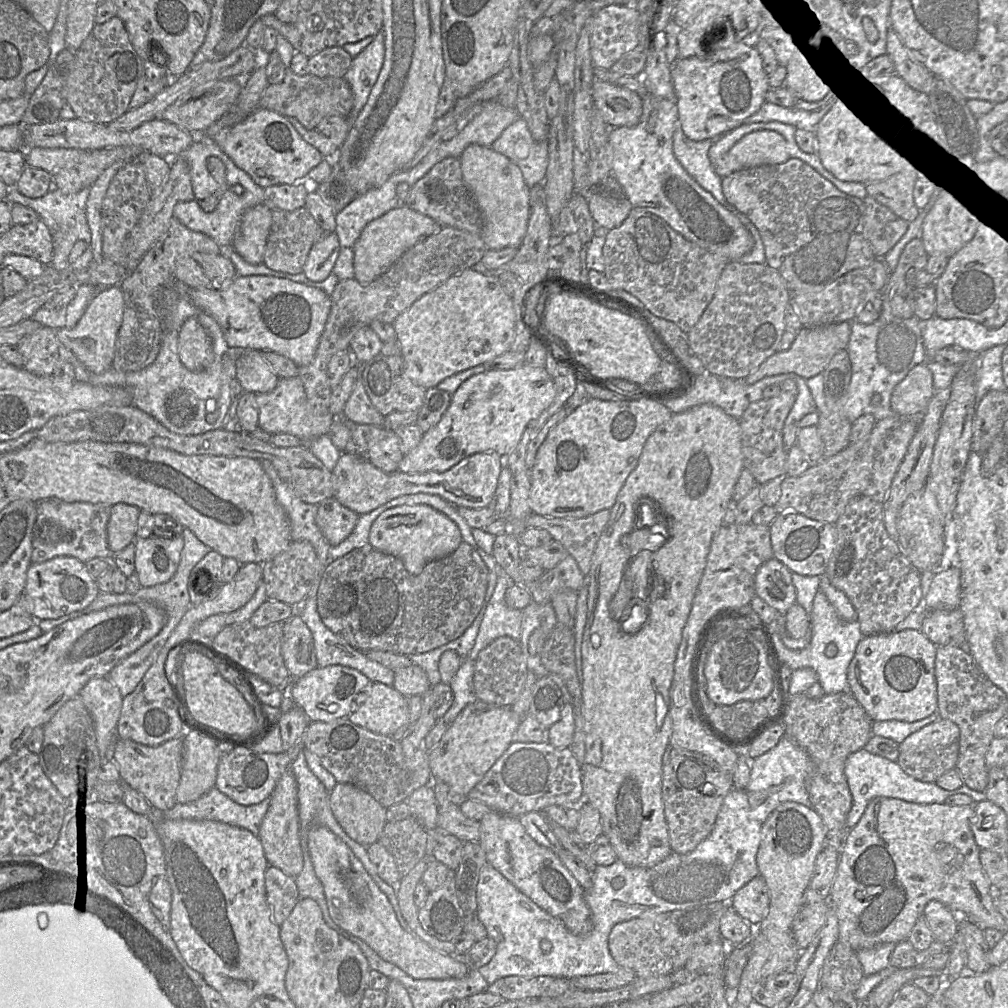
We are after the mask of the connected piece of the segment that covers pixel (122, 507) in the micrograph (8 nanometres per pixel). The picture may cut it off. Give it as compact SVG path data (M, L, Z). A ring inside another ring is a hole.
M125 503L111 506L106 532L108 547L113 554L134 541L140 511L138 507Z

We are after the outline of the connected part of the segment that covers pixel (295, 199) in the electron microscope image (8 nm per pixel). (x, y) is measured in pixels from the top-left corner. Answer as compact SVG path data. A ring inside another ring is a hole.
M273 185L264 188L262 203L270 210L293 211L305 205L307 193L303 185Z

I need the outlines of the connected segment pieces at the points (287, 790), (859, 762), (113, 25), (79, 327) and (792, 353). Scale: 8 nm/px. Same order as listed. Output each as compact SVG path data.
M289 767L277 781L270 796L268 810L257 834L268 864L285 874L296 877L303 868L303 854L300 845L300 820L298 814L298 787L295 776Z
M865 749L856 751L847 758L844 774L852 796L852 807L846 820L847 829L856 826L867 805L877 797L896 798L917 804L945 803L948 797L956 794L966 794L974 803L986 800L984 791L973 790L965 784L955 790L945 790L935 782L919 781L906 774L897 762L871 754Z
M116 16L103 24L95 24L76 51L75 67L64 89L64 98L75 117L87 122L108 124L127 112L137 82L144 75L143 62L131 45L129 35L120 18Z
M110 286L99 291L90 301L77 325L67 329L69 349L88 371L100 374L111 368L123 311L124 297L120 287Z
M845 321L816 328L801 328L791 347L785 351L777 351L767 358L756 370L744 380L747 384L754 384L767 376L793 373L804 379L812 378L822 373L832 358L841 350L845 350L851 334L851 322Z

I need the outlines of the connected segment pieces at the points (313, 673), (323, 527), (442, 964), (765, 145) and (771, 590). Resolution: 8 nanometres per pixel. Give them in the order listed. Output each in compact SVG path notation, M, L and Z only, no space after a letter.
M318 666L293 680L289 688L289 697L304 711L310 722L331 722L337 718L348 717L356 696L370 683L371 681L360 671L347 666Z
M330 497L318 505L316 524L330 546L336 546L352 533L359 516Z
M319 826L310 830L308 849L316 876L324 888L330 916L339 927L363 940L383 960L396 965L414 979L462 978L469 973L462 960L434 949L420 937L403 930L387 896L349 846L328 828Z
M758 130L745 135L711 164L723 178L744 168L777 165L789 158L787 142L782 135L771 130Z
M772 557L759 566L754 577L755 595L776 609L779 614L796 603L792 572L781 561Z

